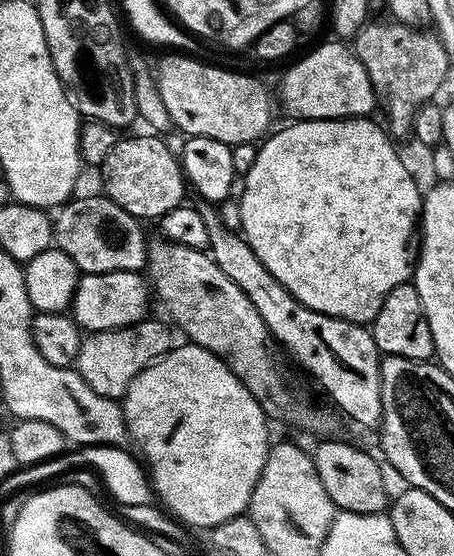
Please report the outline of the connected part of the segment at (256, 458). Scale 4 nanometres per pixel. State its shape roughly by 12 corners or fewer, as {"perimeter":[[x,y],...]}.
{"perimeter":[[183,344],[122,399],[155,496],[208,531],[251,506],[270,421]]}

